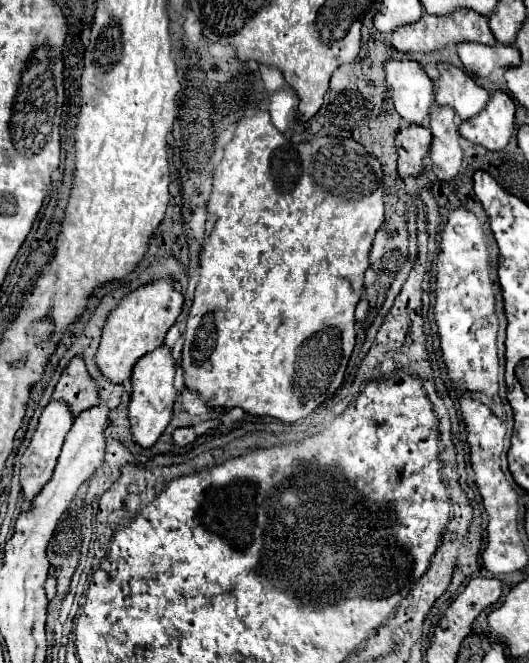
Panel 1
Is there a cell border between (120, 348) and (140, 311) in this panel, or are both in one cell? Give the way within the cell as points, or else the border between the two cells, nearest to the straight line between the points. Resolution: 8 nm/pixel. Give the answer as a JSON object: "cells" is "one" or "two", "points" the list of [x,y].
{"cells":"one","points":[[124,345],[133,328]]}

